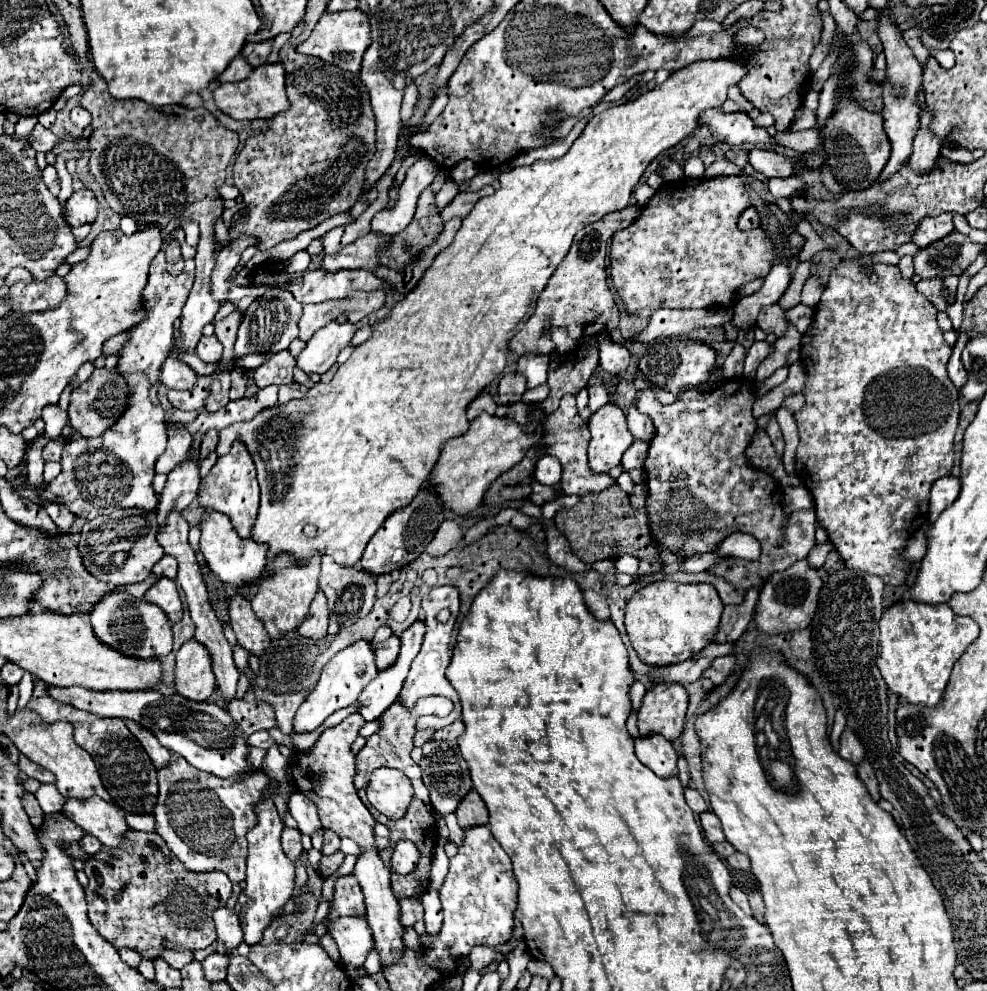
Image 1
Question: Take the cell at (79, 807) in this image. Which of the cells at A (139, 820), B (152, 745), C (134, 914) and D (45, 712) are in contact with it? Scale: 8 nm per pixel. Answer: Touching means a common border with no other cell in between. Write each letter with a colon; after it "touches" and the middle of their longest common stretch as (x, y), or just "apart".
A: touches (126, 821)
B: apart
C: touches (118, 842)
D: touches (119, 807)

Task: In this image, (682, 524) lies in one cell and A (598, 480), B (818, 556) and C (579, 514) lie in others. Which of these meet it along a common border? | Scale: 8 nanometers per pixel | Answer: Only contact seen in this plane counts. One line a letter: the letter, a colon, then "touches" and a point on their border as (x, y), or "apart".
A: apart
B: touches (810, 550)
C: touches (650, 527)

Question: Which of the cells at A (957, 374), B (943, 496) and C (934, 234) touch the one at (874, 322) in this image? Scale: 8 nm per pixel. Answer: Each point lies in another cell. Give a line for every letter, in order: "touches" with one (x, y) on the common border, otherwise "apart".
A: touches (947, 371)
B: touches (929, 494)
C: apart

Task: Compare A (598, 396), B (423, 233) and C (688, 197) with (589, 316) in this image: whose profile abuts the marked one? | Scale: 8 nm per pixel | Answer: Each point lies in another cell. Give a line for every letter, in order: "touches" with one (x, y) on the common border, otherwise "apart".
A: apart
B: apart
C: touches (617, 231)

